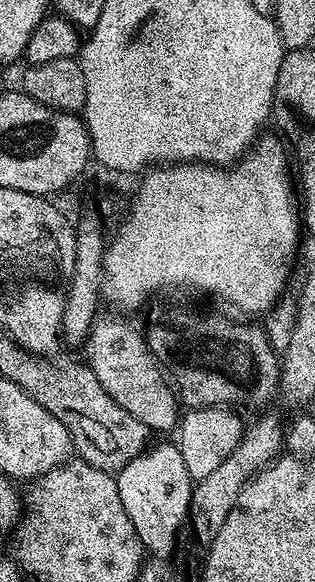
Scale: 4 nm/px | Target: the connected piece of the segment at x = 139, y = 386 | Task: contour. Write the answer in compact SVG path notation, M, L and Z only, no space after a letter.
M98 316L89 329L88 349L89 369L95 371L95 379L99 379L103 391L107 391L107 395L127 411L127 415L135 415L135 419L154 434L178 428L179 398L161 366L153 360L140 328L137 330L121 317Z

